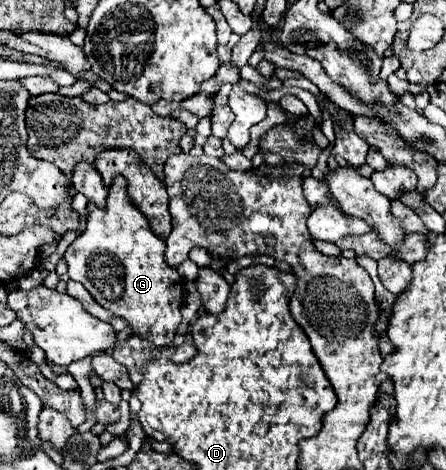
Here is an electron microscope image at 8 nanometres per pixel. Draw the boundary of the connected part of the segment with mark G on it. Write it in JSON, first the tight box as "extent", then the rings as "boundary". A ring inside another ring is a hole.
{"extent":[63,174,185,346],"boundary":[[[117,174],[107,190],[105,208],[87,206],[87,228],[63,256],[69,266],[67,274],[81,282],[103,308],[125,318],[135,334],[155,346],[171,346],[181,322],[185,282],[165,260],[165,240],[151,230],[145,214],[129,198],[125,176]]]}

